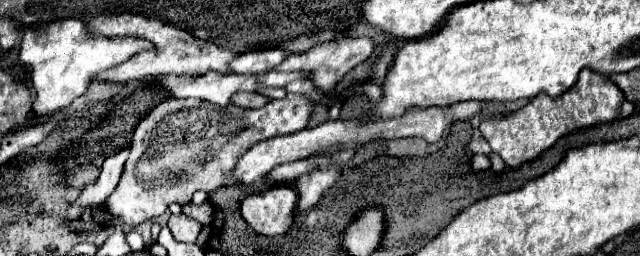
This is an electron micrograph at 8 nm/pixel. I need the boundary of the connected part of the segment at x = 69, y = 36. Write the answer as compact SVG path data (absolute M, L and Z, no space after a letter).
M74 18L54 20L42 28L26 30L20 44L20 68L24 74L30 74L32 86L36 90L32 112L36 116L44 116L70 106L78 96L82 96L90 88L92 74L108 70L128 60L128 56L134 56L136 52L148 48L152 48L152 44L148 44L146 40L136 40L128 36L118 40L92 36L86 32L84 22Z

